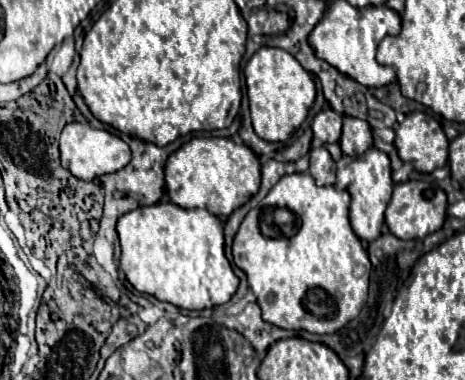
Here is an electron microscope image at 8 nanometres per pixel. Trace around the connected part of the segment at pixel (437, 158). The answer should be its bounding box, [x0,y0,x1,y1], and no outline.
[394,113,448,173]

